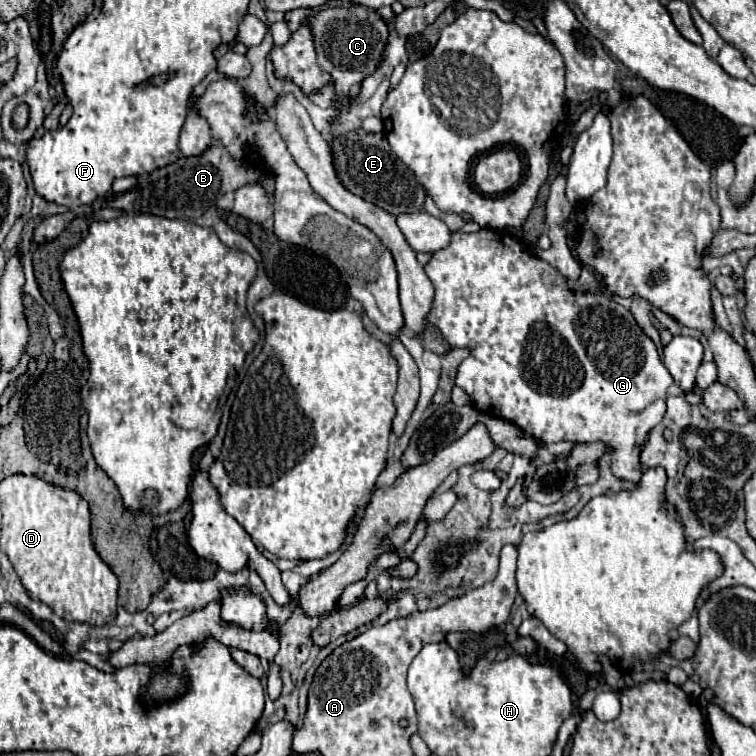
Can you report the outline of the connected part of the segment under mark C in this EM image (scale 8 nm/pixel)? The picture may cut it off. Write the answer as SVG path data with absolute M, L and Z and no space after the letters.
M364 6L330 8L324 12L298 8L298 10L286 12L286 22L288 22L290 32L294 32L308 16L312 18L318 64L334 78L334 88L336 88L338 98L344 100L348 94L358 94L360 84L366 78L366 74L380 66L382 52L388 40L388 26L382 22L382 18L374 10L368 10Z

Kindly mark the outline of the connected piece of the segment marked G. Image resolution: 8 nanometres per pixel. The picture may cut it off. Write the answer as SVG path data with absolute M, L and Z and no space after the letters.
M480 228L478 232L470 232L470 234L460 232L460 230L454 232L450 246L446 250L440 250L438 254L432 254L432 260L424 266L424 270L426 270L426 274L432 280L434 290L436 290L434 306L428 314L428 322L434 324L442 332L442 336L450 342L450 346L470 350L470 356L466 360L462 360L462 364L458 368L456 386L460 386L470 396L470 402L478 412L508 420L508 422L520 426L524 432L532 434L534 438L540 438L546 444L562 442L562 440L586 442L586 444L602 442L606 446L604 456L610 462L612 474L620 480L626 480L626 482L634 482L634 484L640 482L640 478L642 478L640 458L638 458L640 448L642 448L648 432L656 424L660 424L660 420L664 418L666 394L668 394L668 388L672 386L672 378L670 378L668 370L664 368L662 360L658 358L658 350L656 350L654 342L642 334L642 330L636 324L630 310L626 310L624 306L616 304L612 298L606 298L606 296L572 292L566 284L566 278L558 272L558 268L550 266L546 260L540 260L536 254L532 254L522 242L518 242L510 234L500 232L500 230L490 230L490 228Z

